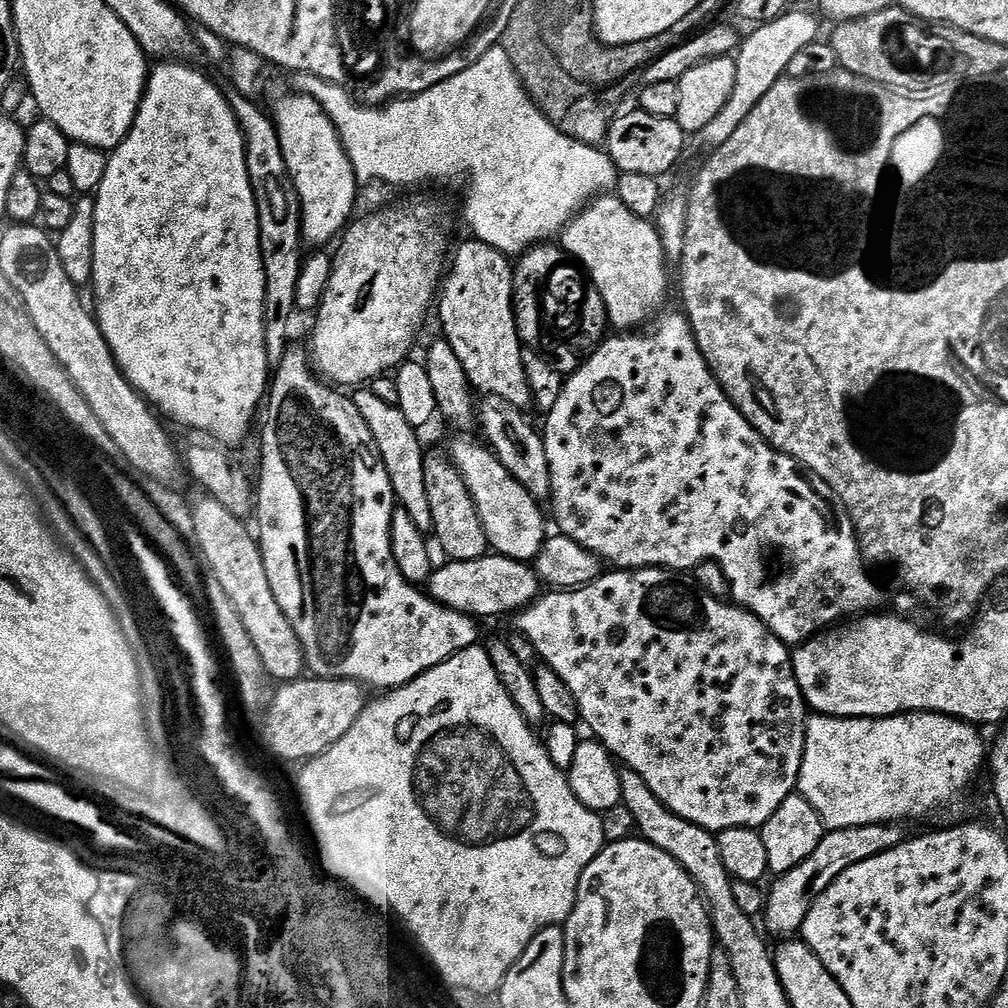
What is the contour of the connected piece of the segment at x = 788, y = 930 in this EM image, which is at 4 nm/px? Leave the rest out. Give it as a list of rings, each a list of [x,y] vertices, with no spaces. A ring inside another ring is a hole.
[[[875,824],[825,831],[822,842],[818,842],[814,854],[810,854],[806,862],[798,862],[794,870],[779,873],[775,877],[776,885],[772,889],[770,887],[767,889],[768,901],[762,917],[767,935],[780,936],[779,938],[795,937],[806,922],[806,914],[810,914],[810,906],[814,906],[814,902],[818,902],[822,893],[839,876],[846,874],[850,866],[858,866],[858,862],[866,862],[866,858],[886,854],[886,850],[894,850],[899,844],[905,843],[906,835],[904,836],[902,829],[900,824]]]

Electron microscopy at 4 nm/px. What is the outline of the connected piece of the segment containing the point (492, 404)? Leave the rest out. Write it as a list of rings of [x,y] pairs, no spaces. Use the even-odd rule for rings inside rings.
[[[497,396],[483,397],[477,407],[477,423],[482,430],[487,445],[495,453],[499,461],[506,466],[507,472],[515,478],[523,488],[537,500],[547,499],[551,495],[549,463],[546,462],[546,452],[543,435],[539,429],[526,420],[521,409]]]

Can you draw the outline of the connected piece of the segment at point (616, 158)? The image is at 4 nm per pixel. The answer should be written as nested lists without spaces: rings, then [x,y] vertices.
[[[639,110],[628,112],[611,121],[608,126],[606,151],[620,172],[630,174],[650,174],[657,178],[675,166],[684,152],[686,134],[675,118],[658,118]]]

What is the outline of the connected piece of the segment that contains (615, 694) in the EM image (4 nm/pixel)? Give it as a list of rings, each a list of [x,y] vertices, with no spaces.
[[[638,568],[635,570],[608,570],[600,575],[592,584],[587,584],[584,588],[573,588],[571,590],[552,590],[547,594],[541,595],[539,598],[532,601],[527,608],[515,613],[516,620],[515,631],[525,636],[534,646],[537,657],[545,665],[552,668],[555,674],[562,678],[562,682],[570,688],[571,694],[577,702],[578,710],[580,711],[580,720],[583,723],[588,723],[588,728],[593,737],[599,740],[613,757],[623,767],[633,768],[642,778],[642,782],[646,782],[646,786],[650,786],[657,798],[666,805],[674,814],[678,814],[682,818],[686,818],[690,822],[694,822],[698,826],[702,826],[708,832],[719,834],[730,830],[731,828],[763,828],[766,821],[770,818],[770,814],[774,814],[774,810],[778,810],[778,806],[782,806],[782,802],[786,802],[788,796],[793,795],[797,791],[800,783],[800,771],[802,770],[802,758],[804,757],[804,735],[806,734],[806,725],[808,725],[808,717],[810,709],[804,702],[804,695],[796,681],[794,674],[794,666],[790,659],[789,645],[783,644],[779,638],[774,635],[767,626],[760,621],[752,612],[747,612],[745,608],[737,606],[735,603],[727,602],[723,604],[716,596],[711,596],[708,592],[703,592],[694,581],[691,580],[691,575],[673,572],[666,568]]]

